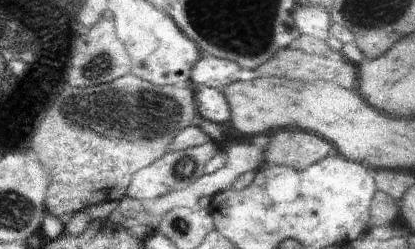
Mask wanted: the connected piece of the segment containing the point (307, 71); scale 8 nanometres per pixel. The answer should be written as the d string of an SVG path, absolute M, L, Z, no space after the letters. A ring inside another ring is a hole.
M288 48L280 49L270 62L256 68L256 76L296 78L302 82L332 80L344 88L358 92L358 67L350 60L333 55L310 56L308 53Z

